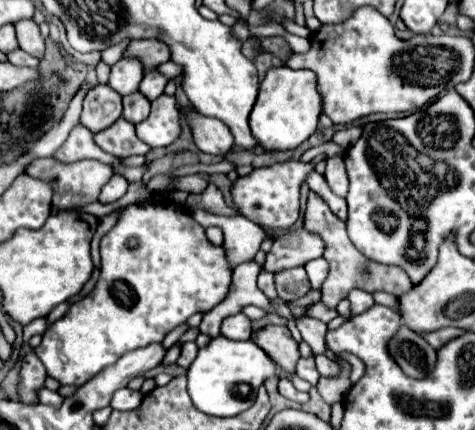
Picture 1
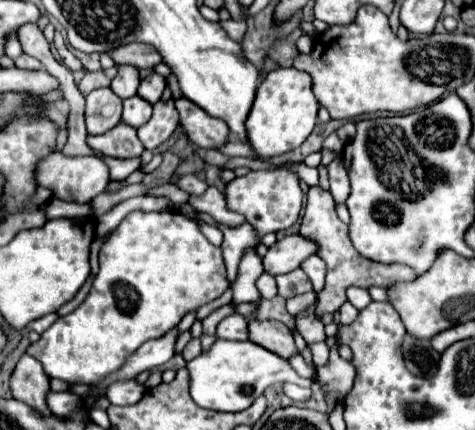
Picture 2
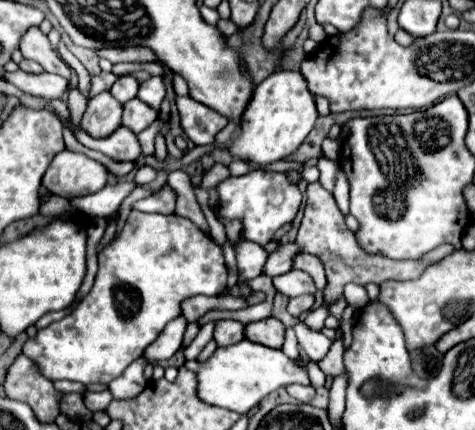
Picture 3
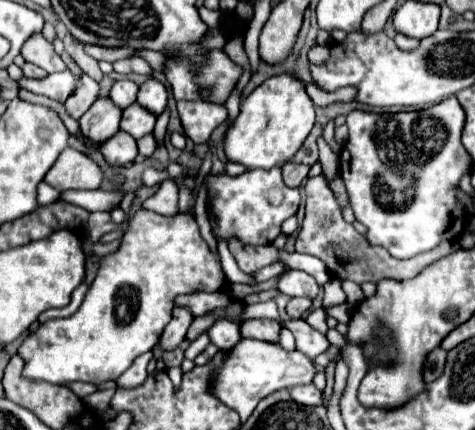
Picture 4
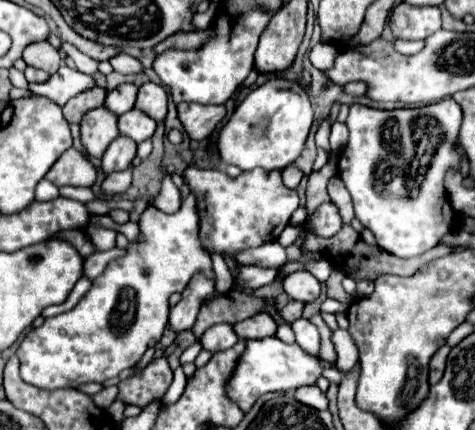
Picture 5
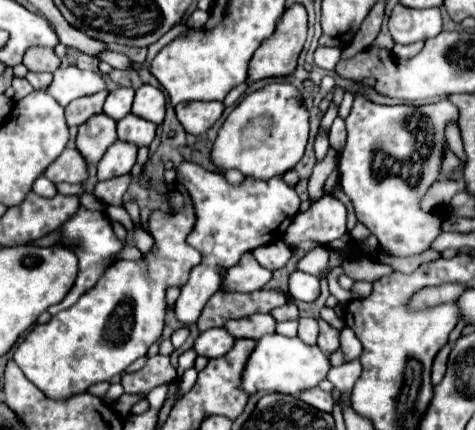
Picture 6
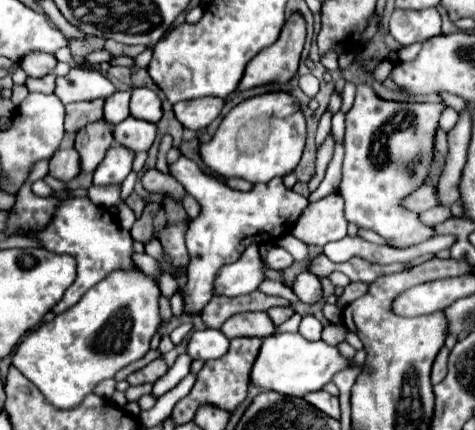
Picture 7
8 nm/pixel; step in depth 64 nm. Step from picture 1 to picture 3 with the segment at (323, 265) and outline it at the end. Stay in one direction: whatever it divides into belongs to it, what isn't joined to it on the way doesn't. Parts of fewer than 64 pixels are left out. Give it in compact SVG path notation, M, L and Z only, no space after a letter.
M300 253L294 258L293 269L310 272L315 286L318 290L324 290L327 284L324 265L316 256Z

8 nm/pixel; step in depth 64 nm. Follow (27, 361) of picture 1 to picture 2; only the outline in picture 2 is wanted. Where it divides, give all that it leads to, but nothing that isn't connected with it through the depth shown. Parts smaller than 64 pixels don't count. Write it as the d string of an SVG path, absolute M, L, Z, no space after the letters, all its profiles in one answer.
M24 354L10 378L10 390L12 396L44 414L50 414L50 408L46 406L46 394L50 390L50 380L46 372L42 370L42 364L32 358L30 354Z

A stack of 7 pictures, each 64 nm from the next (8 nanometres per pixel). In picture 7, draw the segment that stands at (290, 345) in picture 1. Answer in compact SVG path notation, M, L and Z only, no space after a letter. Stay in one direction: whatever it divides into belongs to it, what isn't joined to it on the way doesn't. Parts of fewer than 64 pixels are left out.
M244 312L244 314L230 316L222 324L220 330L228 338L236 338L236 336L264 338L264 336L270 336L272 332L276 332L276 326L274 326L274 322L270 320L270 316L266 312Z

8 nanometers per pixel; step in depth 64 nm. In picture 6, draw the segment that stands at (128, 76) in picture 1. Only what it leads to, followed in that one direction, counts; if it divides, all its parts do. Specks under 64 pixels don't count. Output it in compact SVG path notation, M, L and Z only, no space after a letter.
M116 88L108 94L104 102L104 112L114 120L122 120L126 114L130 114L132 100L134 100L134 88Z

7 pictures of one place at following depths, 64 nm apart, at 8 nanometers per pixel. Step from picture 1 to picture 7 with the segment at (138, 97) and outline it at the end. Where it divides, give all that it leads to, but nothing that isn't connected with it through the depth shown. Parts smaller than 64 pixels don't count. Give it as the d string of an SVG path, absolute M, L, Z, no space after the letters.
M128 116L120 124L114 126L114 140L126 148L132 148L134 152L148 150L156 138L156 124L138 120L134 116Z

